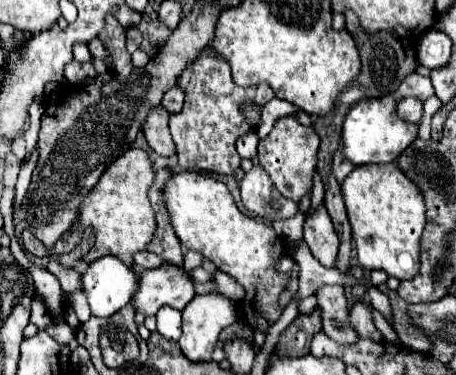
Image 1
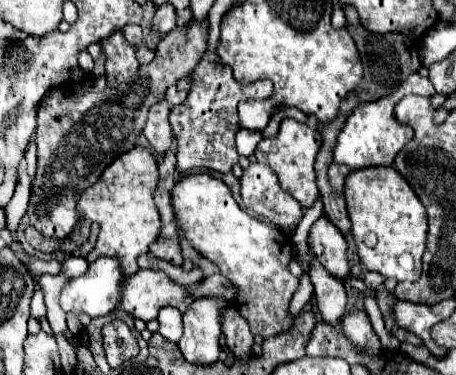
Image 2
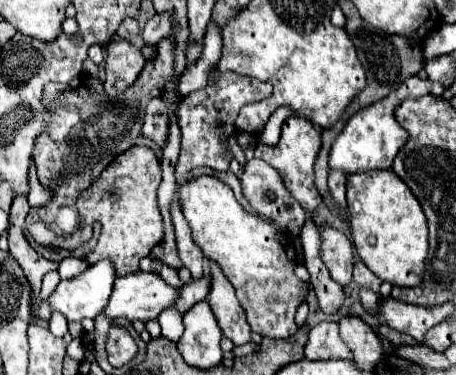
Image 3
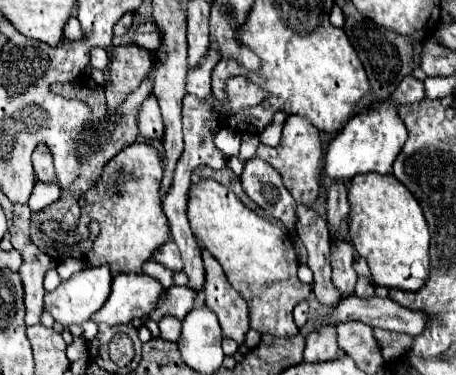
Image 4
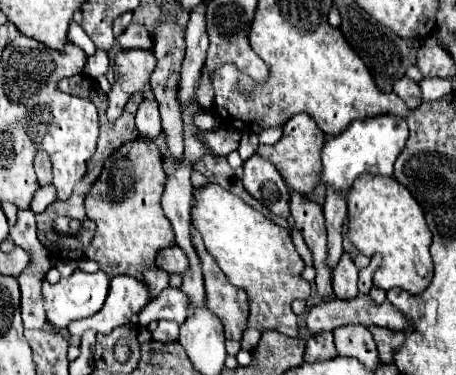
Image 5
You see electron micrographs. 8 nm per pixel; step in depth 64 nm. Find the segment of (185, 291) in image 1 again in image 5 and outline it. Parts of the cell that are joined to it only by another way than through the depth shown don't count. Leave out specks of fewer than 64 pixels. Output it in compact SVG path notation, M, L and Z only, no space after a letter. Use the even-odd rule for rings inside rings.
M116 276L110 280L108 298L102 310L90 318L72 322L68 332L72 336L82 336L86 330L94 330L96 334L110 334L114 328L126 324L132 314L138 314L148 300L150 296L144 282L132 280L130 276Z

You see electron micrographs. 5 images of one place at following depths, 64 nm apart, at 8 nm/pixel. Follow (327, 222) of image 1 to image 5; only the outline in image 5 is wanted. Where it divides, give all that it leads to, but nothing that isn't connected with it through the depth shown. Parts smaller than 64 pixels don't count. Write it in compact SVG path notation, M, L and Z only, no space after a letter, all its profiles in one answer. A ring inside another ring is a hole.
M342 254L340 264L332 272L332 288L340 300L354 300L358 296L358 268L348 254Z

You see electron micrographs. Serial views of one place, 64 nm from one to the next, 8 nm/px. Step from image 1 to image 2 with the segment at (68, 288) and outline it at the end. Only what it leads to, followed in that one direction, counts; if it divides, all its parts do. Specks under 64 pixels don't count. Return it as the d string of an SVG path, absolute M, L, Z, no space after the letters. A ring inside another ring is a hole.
M26 254L24 266L28 268L28 272L30 272L30 276L34 278L36 284L38 284L38 278L40 278L40 276L44 276L44 274L58 275L58 272L62 270L62 264L60 264L60 262L55 260L40 260L40 258L28 256L28 254Z

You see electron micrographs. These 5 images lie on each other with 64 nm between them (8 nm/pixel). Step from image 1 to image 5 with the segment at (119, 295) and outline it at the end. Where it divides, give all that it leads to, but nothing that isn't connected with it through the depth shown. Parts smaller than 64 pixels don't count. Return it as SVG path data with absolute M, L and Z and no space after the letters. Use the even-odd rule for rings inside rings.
M76 270L74 274L70 274L68 278L62 278L56 284L50 284L44 280L42 282L42 302L44 302L48 322L56 324L58 328L66 328L74 320L82 320L82 318L96 314L106 300L108 282L110 282L110 278L102 270L94 272L94 274L86 274L86 272Z

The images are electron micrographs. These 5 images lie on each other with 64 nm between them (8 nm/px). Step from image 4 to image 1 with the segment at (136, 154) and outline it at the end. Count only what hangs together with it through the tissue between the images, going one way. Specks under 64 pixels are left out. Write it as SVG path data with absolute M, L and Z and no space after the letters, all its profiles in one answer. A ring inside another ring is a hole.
M130 148L124 156L116 158L106 172L100 176L98 184L86 194L78 210L78 222L92 226L96 230L96 244L84 256L84 262L94 262L102 256L116 256L126 266L134 264L134 254L144 250L156 232L154 208L148 200L148 190L154 184L152 160L146 150Z

